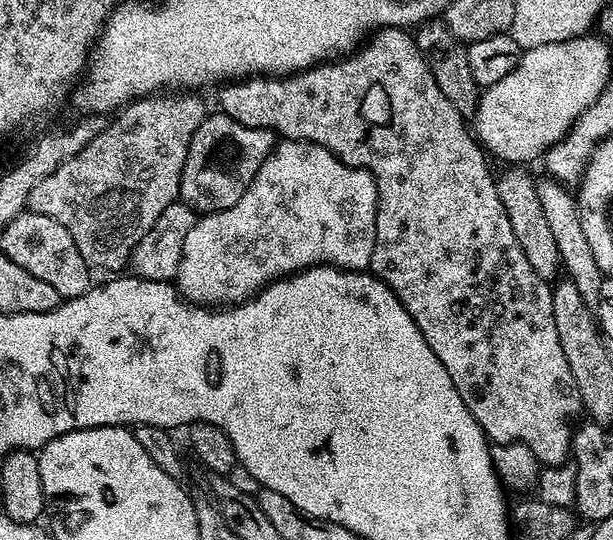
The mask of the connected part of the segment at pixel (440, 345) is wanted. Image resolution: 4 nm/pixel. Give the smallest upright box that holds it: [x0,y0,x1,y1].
[220,27,583,467]

